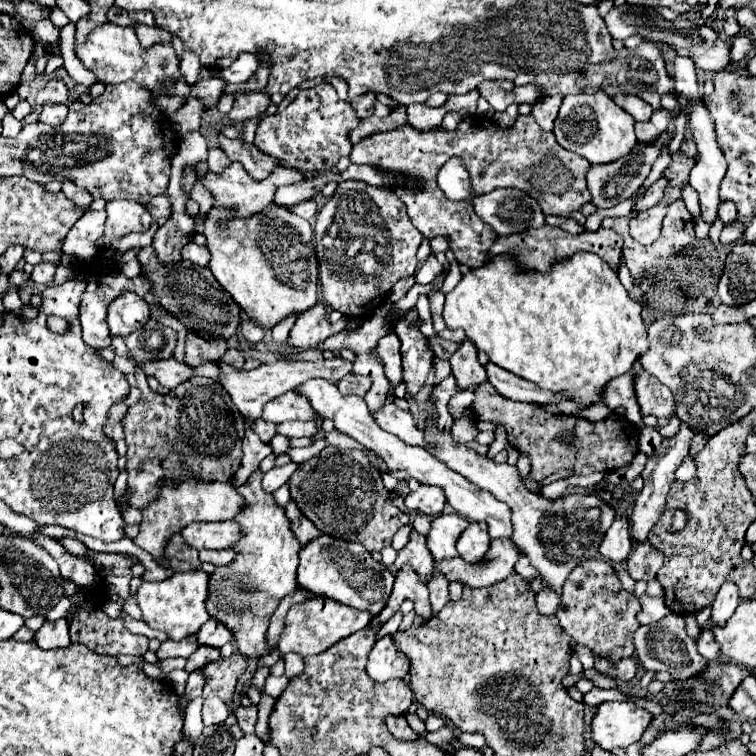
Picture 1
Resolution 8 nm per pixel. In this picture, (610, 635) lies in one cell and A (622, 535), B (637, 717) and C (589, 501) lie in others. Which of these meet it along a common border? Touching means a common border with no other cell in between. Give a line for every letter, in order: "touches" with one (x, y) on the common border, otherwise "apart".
A: touches (607, 561)
B: apart
C: touches (573, 569)

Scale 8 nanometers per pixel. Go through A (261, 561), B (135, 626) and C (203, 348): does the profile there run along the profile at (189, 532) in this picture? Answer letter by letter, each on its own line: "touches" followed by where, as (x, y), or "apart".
A: touches (239, 533)
B: apart
C: apart

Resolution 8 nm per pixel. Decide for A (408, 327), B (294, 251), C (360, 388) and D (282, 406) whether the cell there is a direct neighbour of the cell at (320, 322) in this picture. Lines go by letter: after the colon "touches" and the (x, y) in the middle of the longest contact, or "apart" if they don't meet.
A: apart
B: touches (307, 309)
C: apart
D: apart

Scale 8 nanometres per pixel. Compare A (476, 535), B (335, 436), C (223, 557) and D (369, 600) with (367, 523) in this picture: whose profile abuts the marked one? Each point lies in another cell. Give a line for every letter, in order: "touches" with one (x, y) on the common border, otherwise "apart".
A: apart
B: touches (345, 449)
C: apart
D: touches (344, 539)

